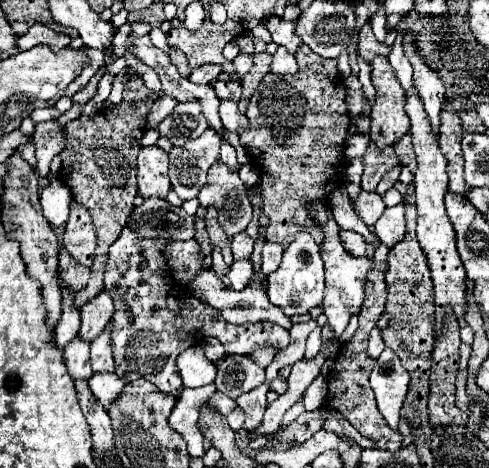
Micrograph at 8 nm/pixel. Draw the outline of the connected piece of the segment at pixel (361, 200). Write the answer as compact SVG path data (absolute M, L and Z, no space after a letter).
M362 190L358 194L358 198L352 202L352 206L358 212L358 216L364 220L366 226L372 226L382 216L382 212L386 208L386 204L382 202L382 196L380 194L366 192L366 190Z

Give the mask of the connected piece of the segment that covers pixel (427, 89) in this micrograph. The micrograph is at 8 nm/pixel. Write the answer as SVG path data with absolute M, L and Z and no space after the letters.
M410 34L404 36L404 54L410 60L410 64L414 66L414 88L418 90L420 100L426 106L426 114L430 118L432 132L438 134L438 128L440 128L440 112L442 112L442 106L446 102L444 84L440 82L438 74L432 68L428 68L424 64L424 60L418 56L416 46L414 46L414 40L412 40Z

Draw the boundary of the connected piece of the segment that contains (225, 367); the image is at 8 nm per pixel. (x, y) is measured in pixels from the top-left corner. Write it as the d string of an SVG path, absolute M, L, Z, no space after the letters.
M226 356L220 362L218 374L214 380L216 390L234 400L240 394L260 386L262 382L264 382L264 368L260 368L248 356Z

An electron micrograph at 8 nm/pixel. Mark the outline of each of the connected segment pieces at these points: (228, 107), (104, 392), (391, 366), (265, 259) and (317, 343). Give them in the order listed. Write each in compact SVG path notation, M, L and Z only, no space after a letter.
M224 100L220 104L220 118L222 118L222 124L228 132L242 134L244 128L248 128L248 118L238 112L238 104L232 100Z
M104 372L104 374L94 374L92 380L88 382L94 398L102 404L104 410L110 410L112 404L118 400L124 388L124 380L120 380L116 374Z
M384 348L370 374L370 386L376 394L378 410L392 430L398 426L400 406L406 398L408 382L410 374L402 368L400 358L390 348Z
M266 242L264 244L264 250L262 250L262 272L266 276L280 266L282 252L284 252L284 246L278 244L278 242Z
M316 328L310 336L308 336L308 344L306 344L306 358L312 358L312 356L316 356L316 352L320 350L320 346L322 346L322 338L320 338L320 328Z

